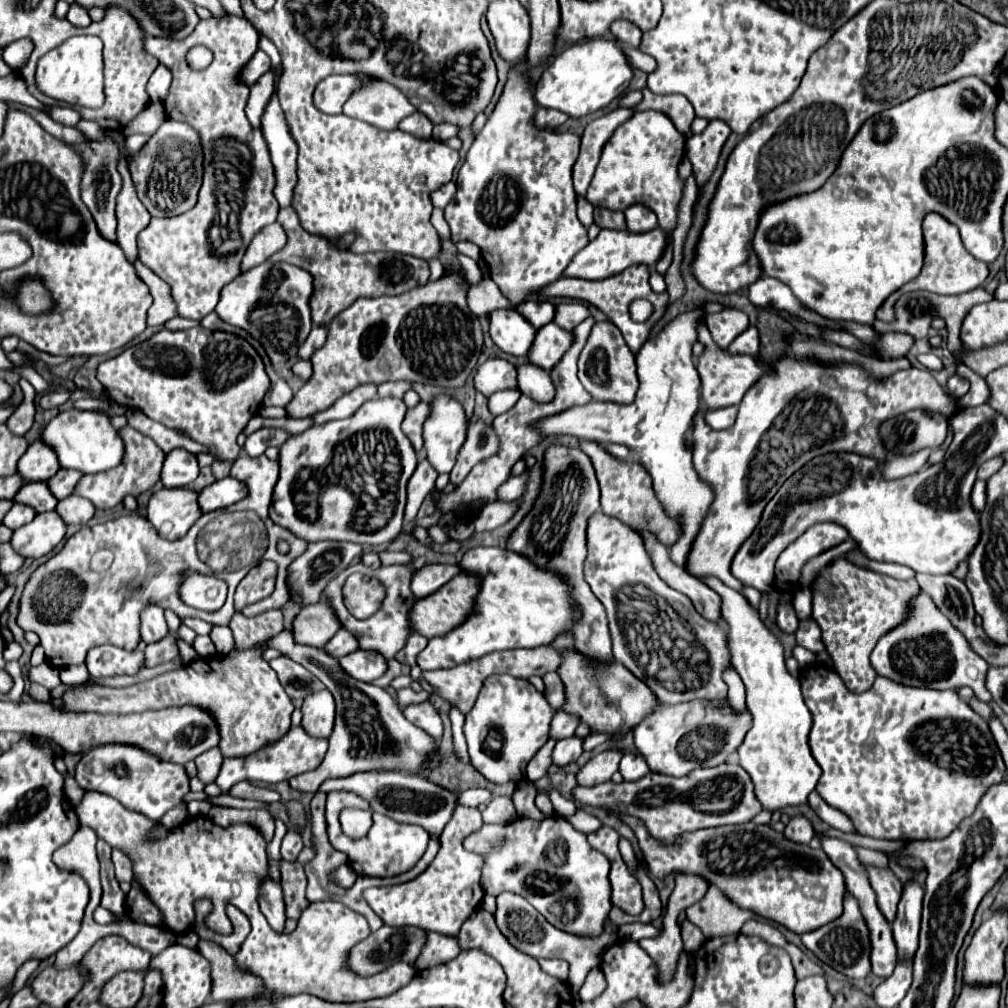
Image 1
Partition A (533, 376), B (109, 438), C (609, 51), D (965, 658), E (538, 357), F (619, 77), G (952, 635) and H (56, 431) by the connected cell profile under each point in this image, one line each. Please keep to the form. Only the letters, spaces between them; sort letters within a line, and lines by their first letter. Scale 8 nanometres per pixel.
A
B H
C F
D G
E

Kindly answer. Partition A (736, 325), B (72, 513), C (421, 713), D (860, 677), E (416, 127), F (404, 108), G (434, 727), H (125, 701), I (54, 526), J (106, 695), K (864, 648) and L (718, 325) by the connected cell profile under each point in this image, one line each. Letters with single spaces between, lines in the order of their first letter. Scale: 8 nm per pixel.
A L
B
C G
D K
E
F
H J
I

